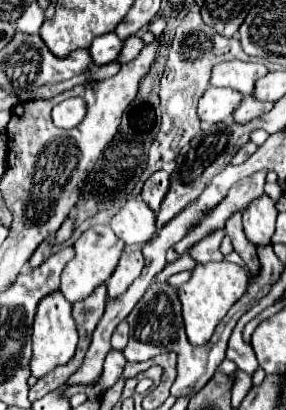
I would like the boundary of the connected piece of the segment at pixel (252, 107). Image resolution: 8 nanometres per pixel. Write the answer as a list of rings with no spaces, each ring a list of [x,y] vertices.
[[[246,96],[242,100],[242,104],[238,106],[238,112],[234,112],[234,122],[238,124],[246,124],[254,118],[258,118],[260,114],[264,114],[270,106],[266,102],[260,102],[260,100],[254,100],[254,96]]]

